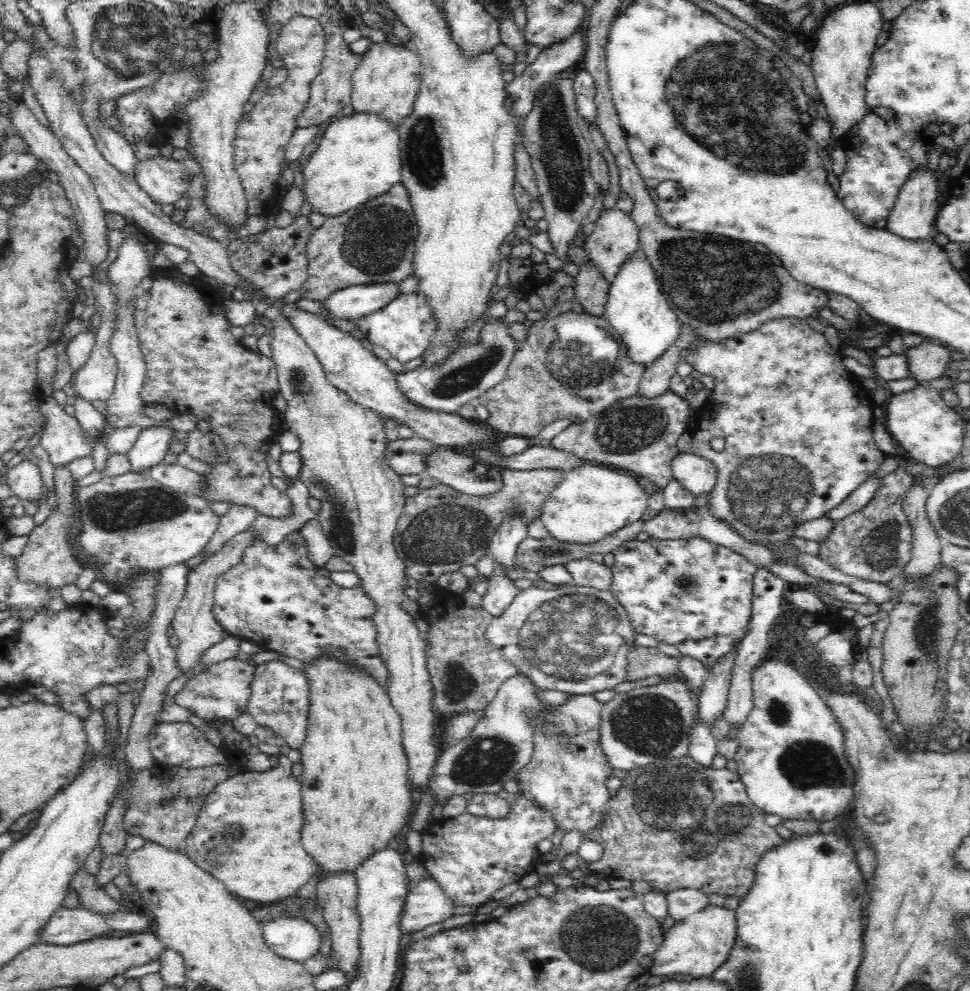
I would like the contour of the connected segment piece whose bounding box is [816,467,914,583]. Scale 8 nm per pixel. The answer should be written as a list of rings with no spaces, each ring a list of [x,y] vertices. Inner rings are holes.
[[[899,467],[880,478],[878,488],[864,508],[833,522],[830,535],[818,542],[818,557],[848,575],[879,583],[886,583],[900,575],[912,558],[914,531],[907,514],[903,511],[903,498],[909,482],[914,480],[910,473]]]

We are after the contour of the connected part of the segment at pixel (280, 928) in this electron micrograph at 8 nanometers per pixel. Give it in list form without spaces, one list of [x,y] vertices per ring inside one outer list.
[[[277,918],[263,924],[263,940],[276,955],[303,963],[320,953],[322,936],[310,921]]]

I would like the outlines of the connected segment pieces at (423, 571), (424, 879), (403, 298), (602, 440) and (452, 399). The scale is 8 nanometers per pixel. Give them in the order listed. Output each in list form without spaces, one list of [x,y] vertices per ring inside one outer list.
[[[499,468],[502,475],[502,488],[494,494],[486,496],[470,496],[458,492],[448,485],[437,484],[433,487],[422,489],[416,496],[407,498],[400,519],[398,520],[392,544],[408,576],[417,581],[434,582],[446,572],[459,570],[466,564],[476,564],[486,554],[492,536],[498,528],[502,528],[502,522],[506,515],[518,515],[527,527],[535,519],[541,518],[543,502],[556,488],[556,485],[565,475],[556,470],[511,470]]]
[[[413,860],[406,867],[410,878],[410,892],[404,904],[400,929],[402,933],[412,935],[430,924],[438,924],[452,917],[456,905],[446,897],[442,887],[430,876],[420,860]]]
[[[402,293],[398,298],[386,304],[382,310],[370,312],[368,316],[362,316],[357,322],[359,335],[365,335],[372,344],[382,346],[390,352],[392,358],[406,364],[418,356],[430,346],[431,338],[437,331],[433,308],[427,303],[423,294]]]
[[[669,388],[653,398],[638,394],[619,399],[582,424],[564,428],[551,447],[572,453],[590,464],[637,474],[663,489],[673,479],[672,462],[680,454],[676,442],[684,432],[690,431],[691,422],[688,402]]]
[[[504,316],[492,318],[484,323],[479,330],[478,343],[466,343],[456,346],[448,358],[434,362],[434,364],[423,364],[414,370],[406,371],[397,375],[398,389],[402,390],[406,399],[432,411],[454,413],[464,404],[476,402],[484,392],[495,388],[505,378],[508,367],[517,349],[517,341],[509,334],[510,322],[504,320]]]

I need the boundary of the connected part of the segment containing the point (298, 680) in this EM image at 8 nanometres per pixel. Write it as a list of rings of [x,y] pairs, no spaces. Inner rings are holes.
[[[270,661],[255,665],[255,676],[251,680],[251,695],[247,712],[260,725],[270,728],[285,740],[291,749],[299,749],[307,735],[310,706],[310,687],[305,674],[290,668],[284,661]]]

